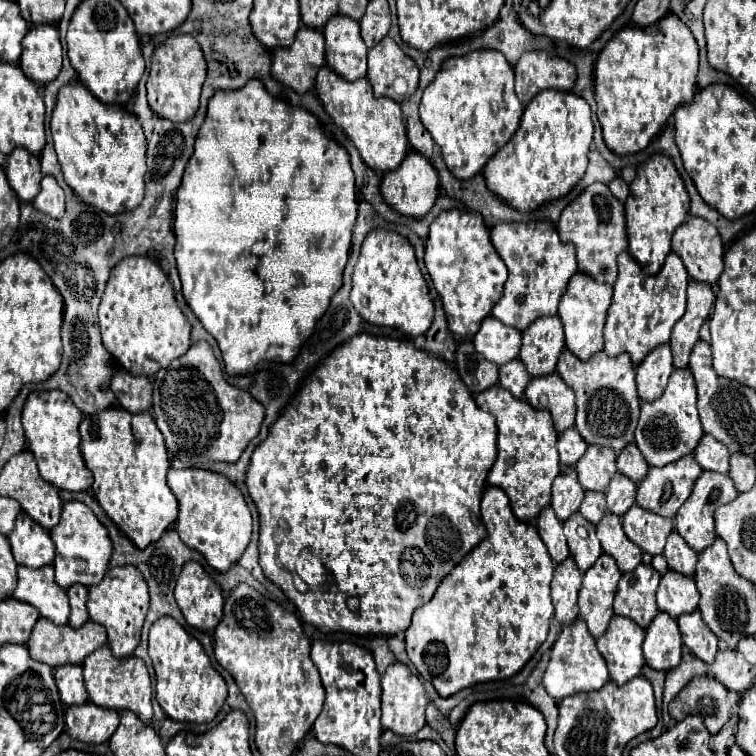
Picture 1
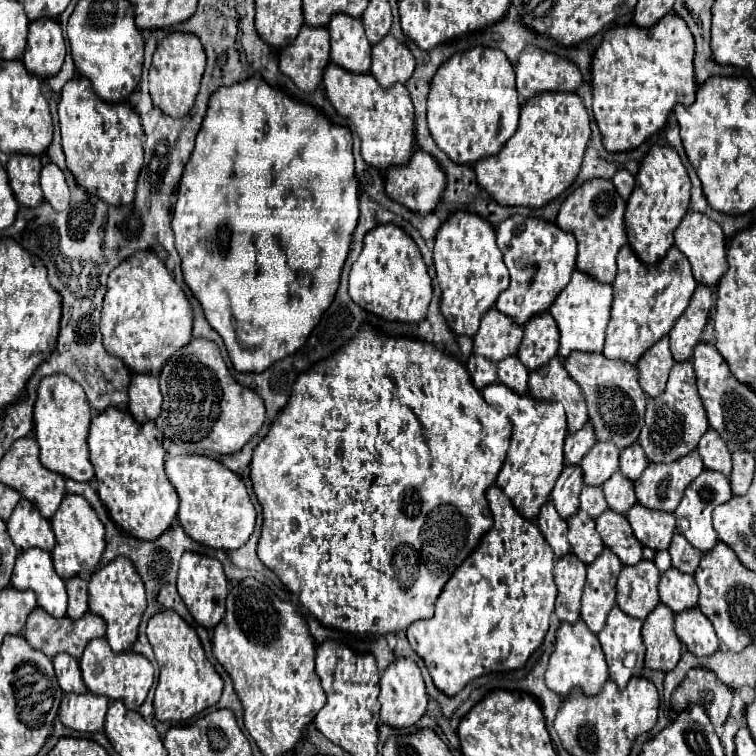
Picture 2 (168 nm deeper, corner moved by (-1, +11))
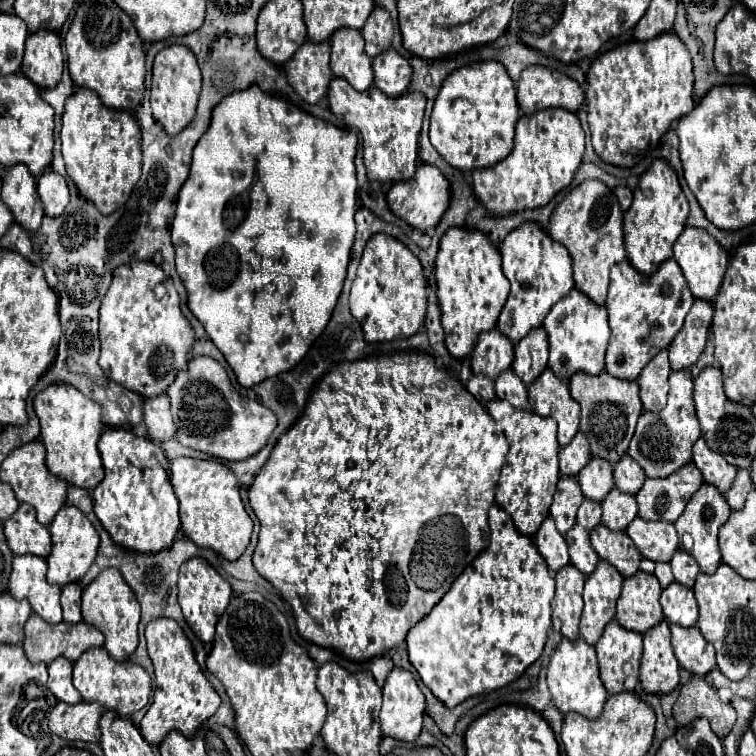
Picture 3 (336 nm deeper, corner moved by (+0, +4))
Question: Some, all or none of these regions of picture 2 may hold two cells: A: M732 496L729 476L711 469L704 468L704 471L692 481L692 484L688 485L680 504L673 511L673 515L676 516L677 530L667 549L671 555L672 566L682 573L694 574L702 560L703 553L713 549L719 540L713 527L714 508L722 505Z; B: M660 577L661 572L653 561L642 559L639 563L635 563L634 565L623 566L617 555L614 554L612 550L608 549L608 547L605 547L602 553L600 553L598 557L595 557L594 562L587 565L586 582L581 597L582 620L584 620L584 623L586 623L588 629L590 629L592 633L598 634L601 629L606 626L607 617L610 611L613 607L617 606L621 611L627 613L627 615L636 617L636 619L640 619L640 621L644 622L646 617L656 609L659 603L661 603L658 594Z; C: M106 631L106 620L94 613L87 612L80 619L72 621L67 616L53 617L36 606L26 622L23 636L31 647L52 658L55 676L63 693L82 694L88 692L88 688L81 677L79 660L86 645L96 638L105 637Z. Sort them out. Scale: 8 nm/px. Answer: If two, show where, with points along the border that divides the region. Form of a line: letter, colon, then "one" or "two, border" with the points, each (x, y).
A: two, border (676, 532), (682, 534), (702, 554)
B: two, border (623, 566), (618, 573), (615, 583), (615, 605)
C: two, border (52, 658), (58, 652), (64, 651), (79, 659)

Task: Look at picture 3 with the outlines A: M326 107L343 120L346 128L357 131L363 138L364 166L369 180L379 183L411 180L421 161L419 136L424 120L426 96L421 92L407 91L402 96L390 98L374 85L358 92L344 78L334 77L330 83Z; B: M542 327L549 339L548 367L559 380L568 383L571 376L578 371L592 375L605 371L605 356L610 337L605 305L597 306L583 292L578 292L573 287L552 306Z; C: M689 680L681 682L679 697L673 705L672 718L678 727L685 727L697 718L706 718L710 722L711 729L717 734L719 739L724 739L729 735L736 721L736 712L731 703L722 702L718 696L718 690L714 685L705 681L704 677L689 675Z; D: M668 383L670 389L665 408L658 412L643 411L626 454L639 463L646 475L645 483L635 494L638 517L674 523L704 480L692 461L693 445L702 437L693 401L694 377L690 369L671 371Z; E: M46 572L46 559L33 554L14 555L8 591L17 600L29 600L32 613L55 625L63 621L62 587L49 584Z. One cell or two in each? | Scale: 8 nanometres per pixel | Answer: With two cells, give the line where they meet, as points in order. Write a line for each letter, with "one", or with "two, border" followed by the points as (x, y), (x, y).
A: one
B: one
C: one
D: two, border (692, 461), (689, 461), (665, 477), (646, 478)
E: one

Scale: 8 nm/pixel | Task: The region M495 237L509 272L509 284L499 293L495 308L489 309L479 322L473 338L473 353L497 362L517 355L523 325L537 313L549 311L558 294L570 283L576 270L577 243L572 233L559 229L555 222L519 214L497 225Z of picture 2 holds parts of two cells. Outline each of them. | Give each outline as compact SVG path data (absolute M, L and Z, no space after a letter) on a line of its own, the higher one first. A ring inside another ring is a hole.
M519 214L497 225L495 237L509 272L509 284L499 293L495 308L523 326L537 313L549 311L558 294L570 283L576 270L577 243L572 233L559 229L555 222Z
M489 309L479 322L473 338L473 353L490 361L502 361L517 355L523 336L523 326L518 325L498 309Z

